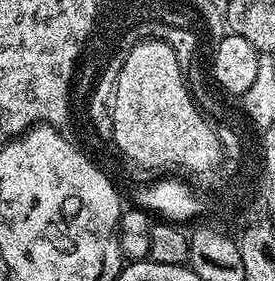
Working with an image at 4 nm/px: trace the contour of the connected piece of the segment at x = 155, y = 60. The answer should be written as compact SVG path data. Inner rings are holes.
M158 38L143 39L133 45L124 58L124 63L119 66L111 142L116 143L117 149L126 158L133 159L144 169L150 169L154 165L174 165L181 172L185 172L187 167L212 167L212 163L216 163L216 139L202 122L201 108L196 108L190 87L180 87L181 66L170 45Z

